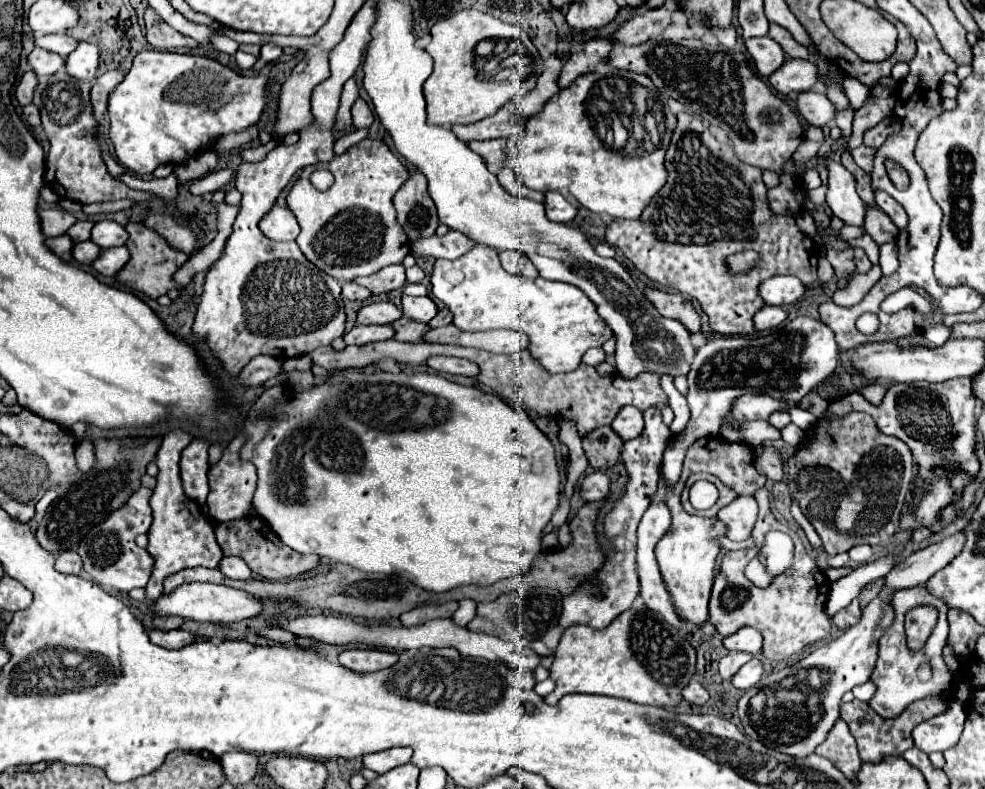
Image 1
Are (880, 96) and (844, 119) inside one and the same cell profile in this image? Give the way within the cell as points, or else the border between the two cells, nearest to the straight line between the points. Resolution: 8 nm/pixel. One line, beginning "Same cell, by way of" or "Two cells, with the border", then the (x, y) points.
Two cells, with the border (848, 142), (848, 139), (850, 139), (850, 135), (852, 135), (852, 125), (856, 110)

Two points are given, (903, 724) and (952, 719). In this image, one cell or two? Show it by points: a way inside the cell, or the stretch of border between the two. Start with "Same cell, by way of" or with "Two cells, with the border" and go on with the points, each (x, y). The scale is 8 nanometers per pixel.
Two cells, with the border (915, 746), (912, 731), (922, 721), (945, 713), (950, 708), (953, 698)

